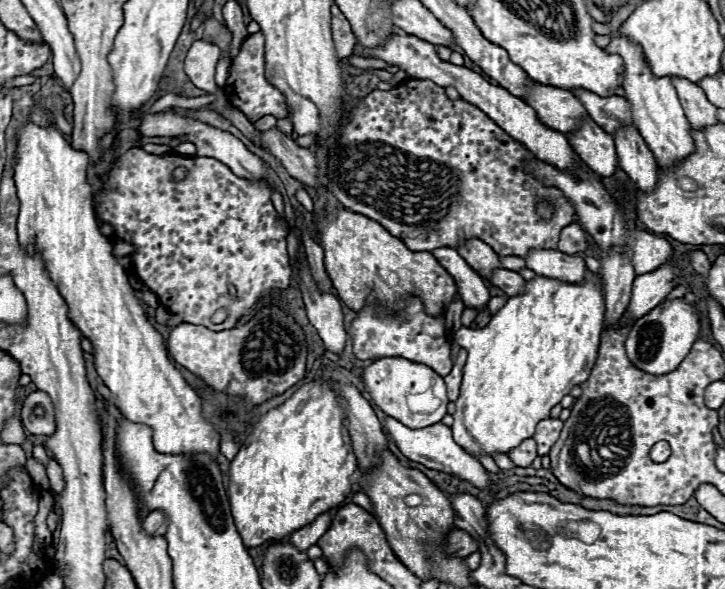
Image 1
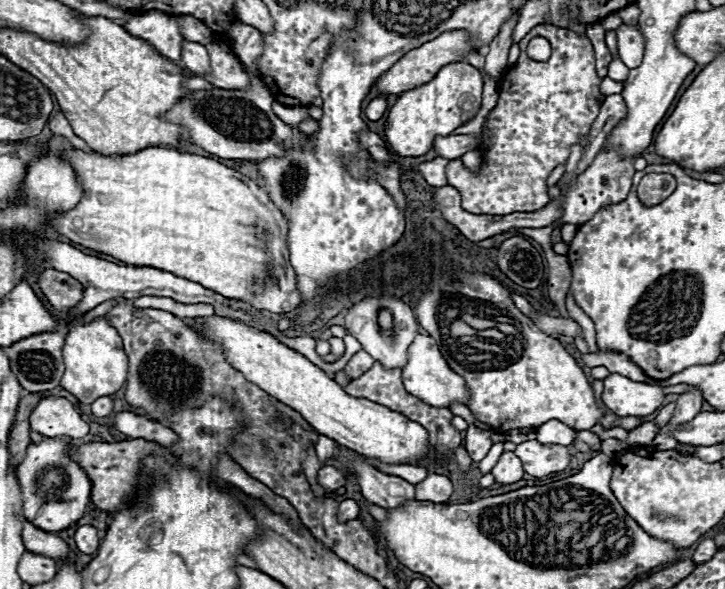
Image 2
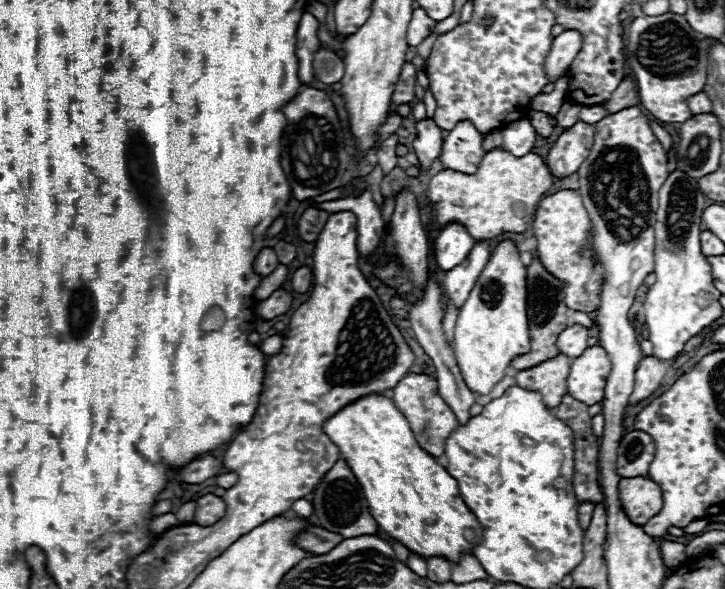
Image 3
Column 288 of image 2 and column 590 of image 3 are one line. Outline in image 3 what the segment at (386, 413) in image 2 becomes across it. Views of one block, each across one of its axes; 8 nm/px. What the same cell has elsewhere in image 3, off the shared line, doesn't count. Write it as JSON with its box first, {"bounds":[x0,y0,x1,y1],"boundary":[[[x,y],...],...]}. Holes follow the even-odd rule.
{"bounds":[568,346,610,406],"boundary":[[[600,346],[586,348],[586,352],[572,360],[568,374],[568,394],[586,406],[598,404],[604,400],[606,378],[610,374],[610,360]]]}

